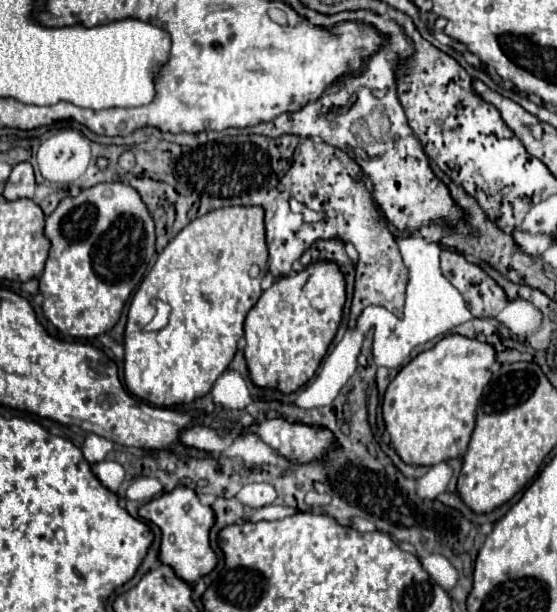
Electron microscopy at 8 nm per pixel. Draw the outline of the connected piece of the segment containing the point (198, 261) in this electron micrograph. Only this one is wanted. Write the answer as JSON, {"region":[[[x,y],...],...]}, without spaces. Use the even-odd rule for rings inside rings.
{"region":[[[228,206],[212,210],[192,220],[158,256],[154,268],[134,294],[124,332],[124,382],[130,394],[158,408],[184,406],[196,398],[206,396],[212,384],[228,370],[238,340],[244,336],[246,314],[258,302],[262,288],[260,282],[268,272],[268,246],[266,246],[264,212],[250,206]],[[152,298],[160,298],[172,306],[170,322],[158,332],[144,332],[144,327],[155,314],[150,306]]]}

